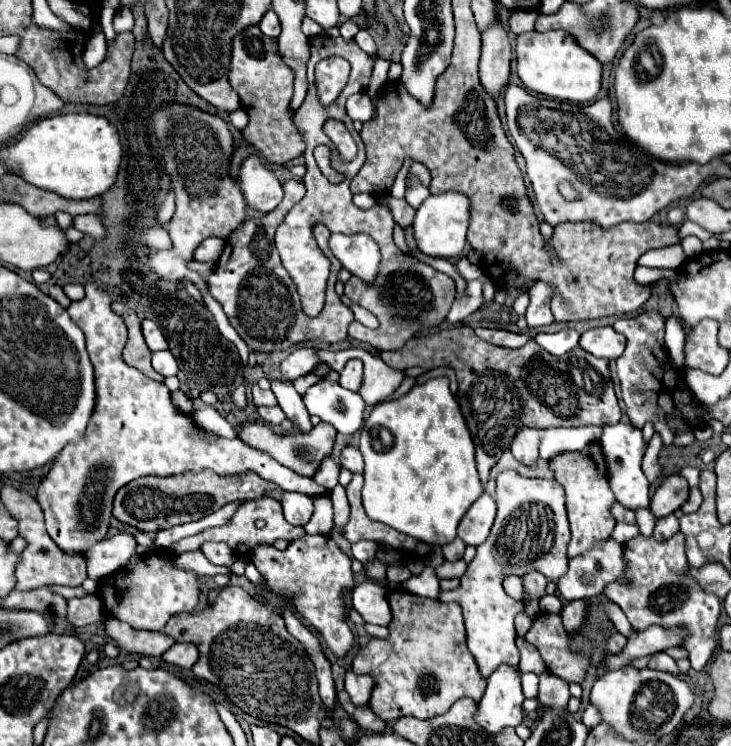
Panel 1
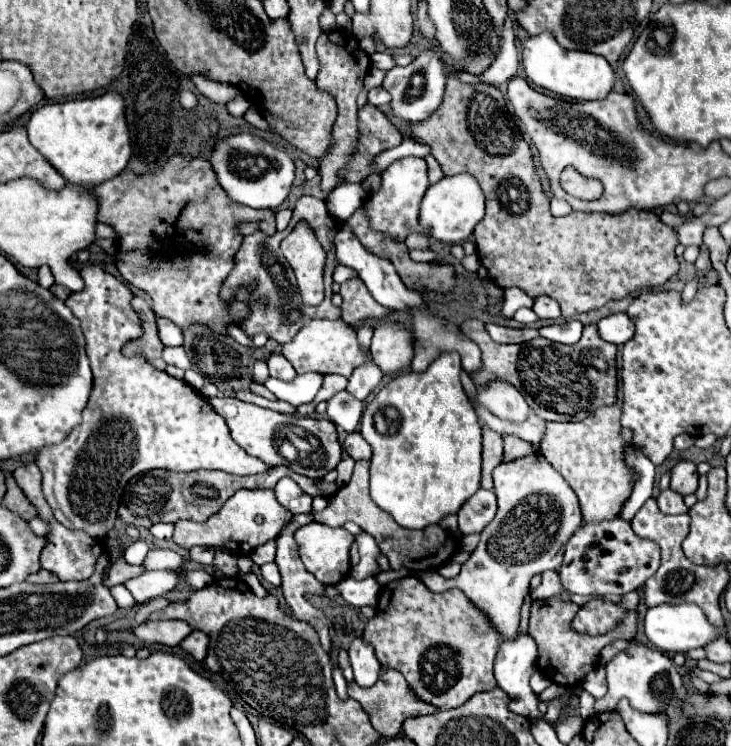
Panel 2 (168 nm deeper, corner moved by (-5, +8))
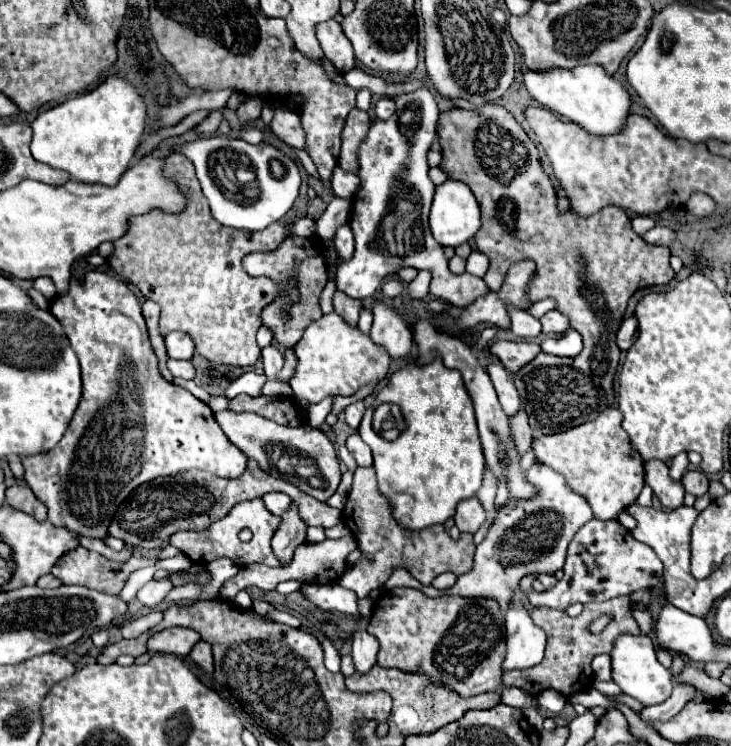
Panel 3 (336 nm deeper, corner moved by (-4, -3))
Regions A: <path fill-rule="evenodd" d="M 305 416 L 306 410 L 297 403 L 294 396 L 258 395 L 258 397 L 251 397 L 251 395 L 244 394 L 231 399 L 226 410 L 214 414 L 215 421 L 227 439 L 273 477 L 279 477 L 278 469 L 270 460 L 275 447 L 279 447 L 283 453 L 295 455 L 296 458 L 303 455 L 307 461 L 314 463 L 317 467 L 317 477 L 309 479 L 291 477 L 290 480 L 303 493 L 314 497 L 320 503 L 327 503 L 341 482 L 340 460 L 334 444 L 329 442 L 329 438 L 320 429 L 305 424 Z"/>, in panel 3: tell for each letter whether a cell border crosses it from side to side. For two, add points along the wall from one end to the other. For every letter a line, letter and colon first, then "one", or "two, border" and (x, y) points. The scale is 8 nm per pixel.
A: two, border (226, 410), (261, 413), (267, 418), (288, 426), (298, 426), (304, 423)

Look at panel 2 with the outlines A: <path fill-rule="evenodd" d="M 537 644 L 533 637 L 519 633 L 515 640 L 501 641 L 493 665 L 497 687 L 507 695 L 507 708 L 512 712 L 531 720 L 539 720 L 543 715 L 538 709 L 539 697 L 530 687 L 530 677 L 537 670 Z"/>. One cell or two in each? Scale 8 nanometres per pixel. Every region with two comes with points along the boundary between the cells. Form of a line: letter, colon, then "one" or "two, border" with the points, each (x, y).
A: one

